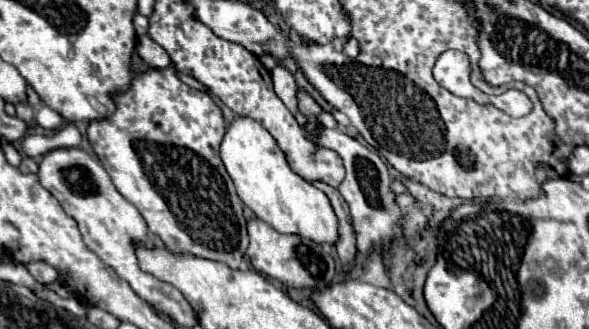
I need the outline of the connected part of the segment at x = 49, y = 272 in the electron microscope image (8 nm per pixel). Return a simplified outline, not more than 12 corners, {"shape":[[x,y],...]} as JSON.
{"shape":[[43,260],[29,262],[27,270],[35,280],[49,284],[59,278],[51,264]]}

